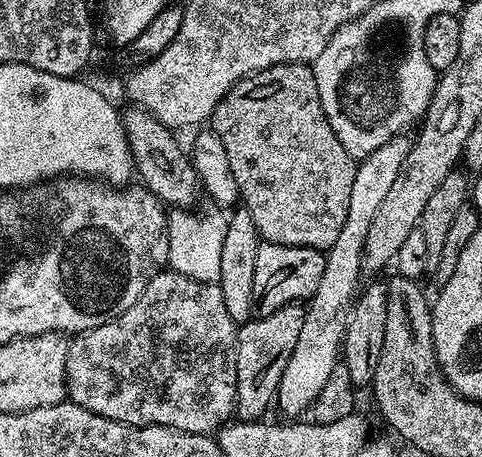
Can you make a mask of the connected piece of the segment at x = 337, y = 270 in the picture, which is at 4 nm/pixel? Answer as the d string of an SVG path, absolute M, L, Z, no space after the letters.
M408 136L392 137L386 145L379 147L379 151L360 158L355 183L351 183L351 207L347 207L347 220L343 222L343 231L339 231L339 239L335 239L333 246L327 250L323 279L319 279L319 287L308 302L303 331L299 331L299 343L295 343L291 359L287 359L287 367L277 388L275 405L289 416L286 418L300 418L297 416L312 406L319 391L323 391L331 371L339 364L347 312L358 292L357 279L362 276L363 243L367 243L367 231L375 220L375 211L379 211L387 190L391 183L395 183L395 175L399 175L403 167L403 159L407 159L410 144Z

